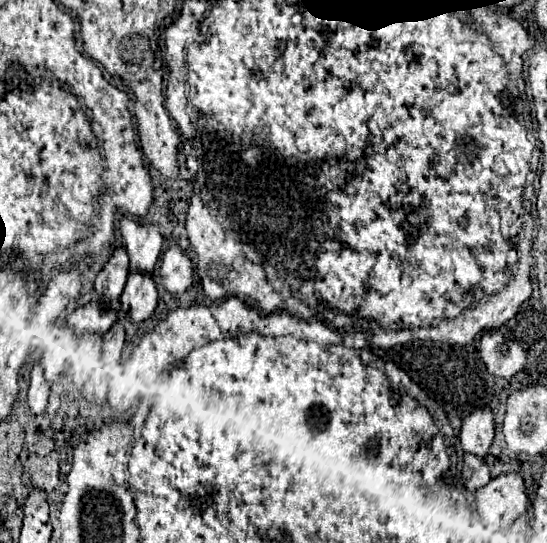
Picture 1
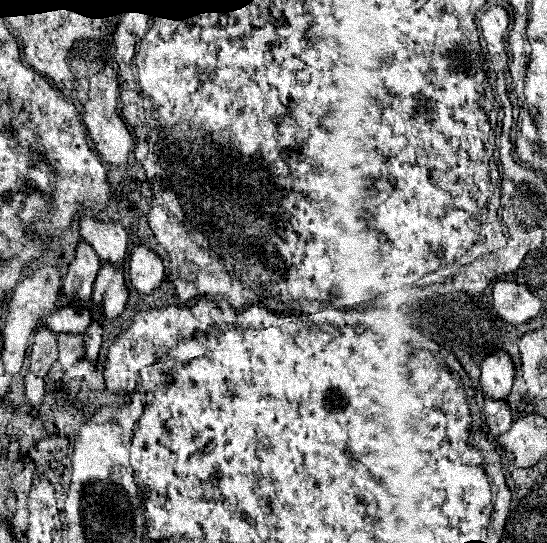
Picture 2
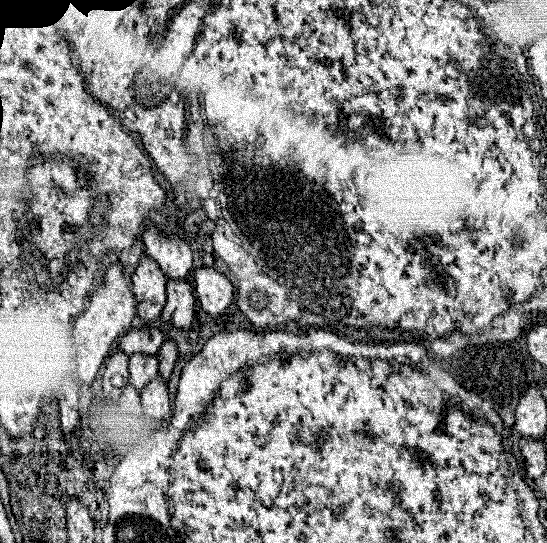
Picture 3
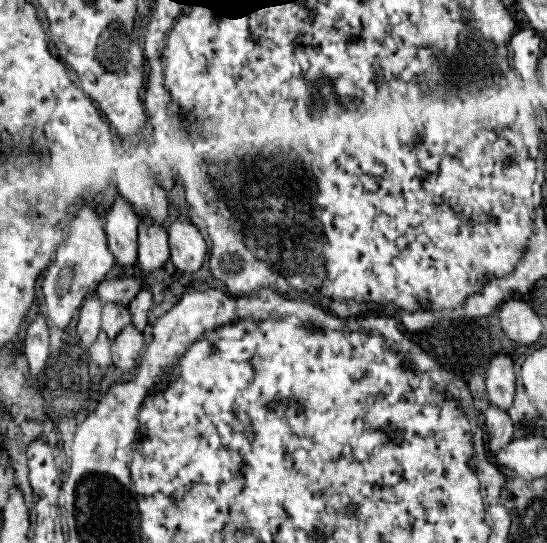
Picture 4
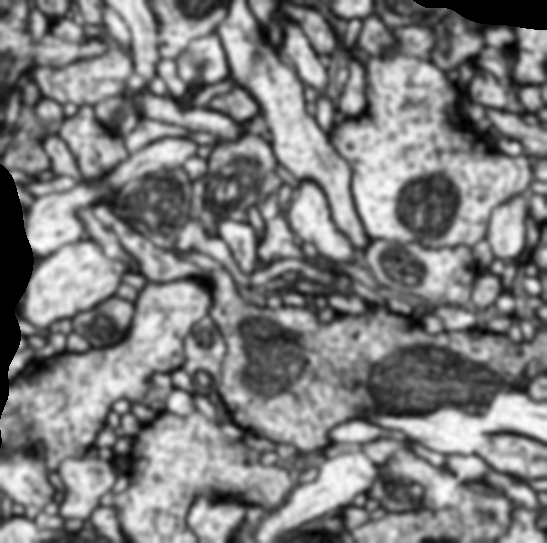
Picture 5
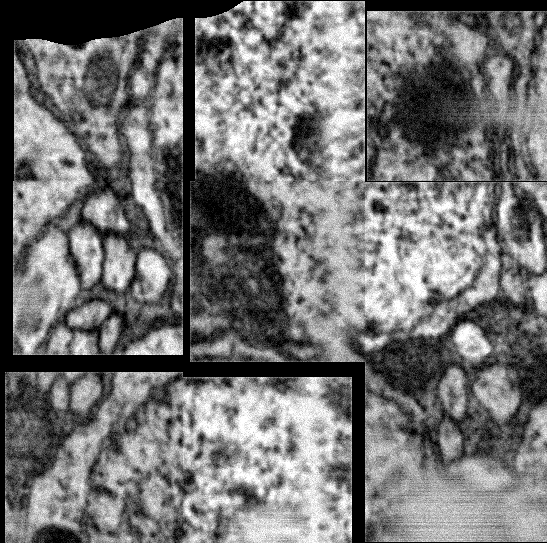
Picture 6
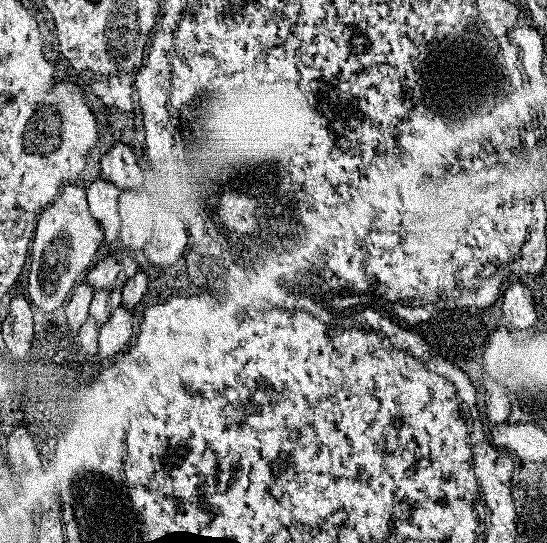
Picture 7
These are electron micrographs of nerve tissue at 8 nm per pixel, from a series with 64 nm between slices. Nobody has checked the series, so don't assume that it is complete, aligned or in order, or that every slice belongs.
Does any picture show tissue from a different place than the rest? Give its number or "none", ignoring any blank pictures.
5

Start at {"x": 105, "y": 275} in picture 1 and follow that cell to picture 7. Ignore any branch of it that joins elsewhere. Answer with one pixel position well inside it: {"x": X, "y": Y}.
{"x": 104, "y": 196}

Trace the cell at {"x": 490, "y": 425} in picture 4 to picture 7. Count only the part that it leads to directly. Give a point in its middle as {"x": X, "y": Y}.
{"x": 498, "y": 405}

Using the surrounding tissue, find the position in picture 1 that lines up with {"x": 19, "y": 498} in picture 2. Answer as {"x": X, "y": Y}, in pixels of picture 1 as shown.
{"x": 14, "y": 494}

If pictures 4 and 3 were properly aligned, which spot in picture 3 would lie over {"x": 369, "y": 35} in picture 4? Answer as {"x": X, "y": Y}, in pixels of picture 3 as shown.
{"x": 388, "y": 46}

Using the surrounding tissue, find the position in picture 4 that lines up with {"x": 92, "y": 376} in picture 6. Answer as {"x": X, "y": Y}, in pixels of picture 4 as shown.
{"x": 136, "y": 321}

